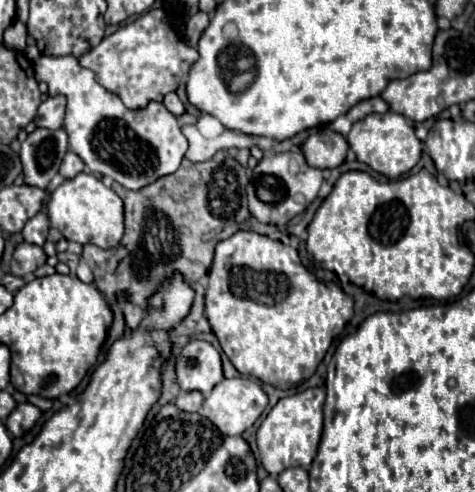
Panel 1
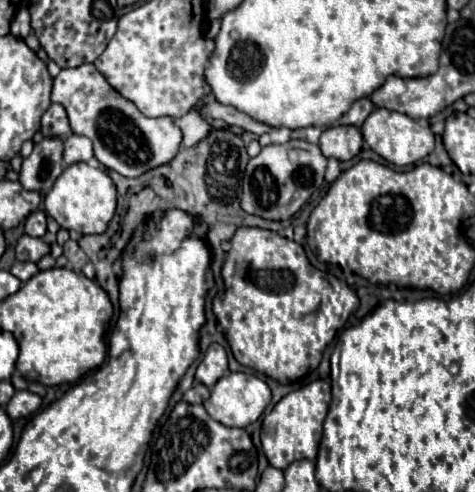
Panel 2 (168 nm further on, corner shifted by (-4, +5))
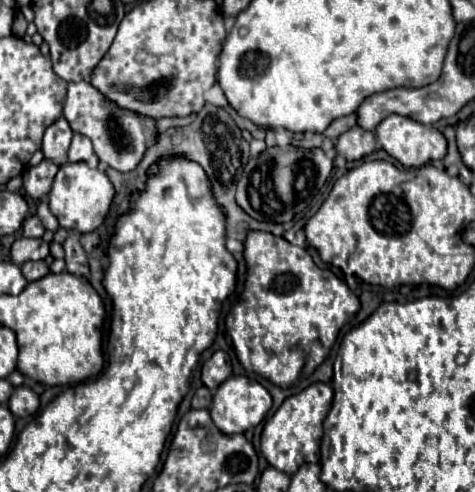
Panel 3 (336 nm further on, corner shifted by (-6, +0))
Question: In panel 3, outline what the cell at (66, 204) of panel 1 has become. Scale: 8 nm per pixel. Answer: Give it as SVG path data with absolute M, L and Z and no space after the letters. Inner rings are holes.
M86 162L62 164L54 178L52 190L48 194L50 210L58 218L60 226L66 230L70 228L78 230L80 234L94 232L104 222L108 208L112 204L112 198L114 198L114 186L108 180L108 176L98 168L90 168Z

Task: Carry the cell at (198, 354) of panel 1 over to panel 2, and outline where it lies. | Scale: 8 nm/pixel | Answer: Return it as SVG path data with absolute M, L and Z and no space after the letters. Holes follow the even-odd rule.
M212 343L204 355L204 359L200 361L194 379L198 383L204 383L208 389L212 389L216 385L216 381L220 377L224 377L224 373L228 373L228 357L222 345Z

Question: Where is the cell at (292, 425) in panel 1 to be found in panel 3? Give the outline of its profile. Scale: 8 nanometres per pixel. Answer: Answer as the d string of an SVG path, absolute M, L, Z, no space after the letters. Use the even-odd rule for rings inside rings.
M316 382L306 390L302 390L300 394L286 398L282 406L276 410L276 414L264 424L260 436L260 452L270 462L270 466L286 474L294 474L300 464L318 462L322 424L330 406L332 406L332 388L322 382Z

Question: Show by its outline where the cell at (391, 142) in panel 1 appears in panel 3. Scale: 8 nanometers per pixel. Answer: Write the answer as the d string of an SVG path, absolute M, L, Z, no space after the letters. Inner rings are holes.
M390 114L386 120L382 120L376 128L376 138L378 144L398 162L402 162L402 166L406 168L414 168L414 166L424 166L432 160L440 160L446 156L448 152L448 142L444 138L444 134L440 130L436 130L434 126L426 126L420 124L412 118L400 116L400 114Z

